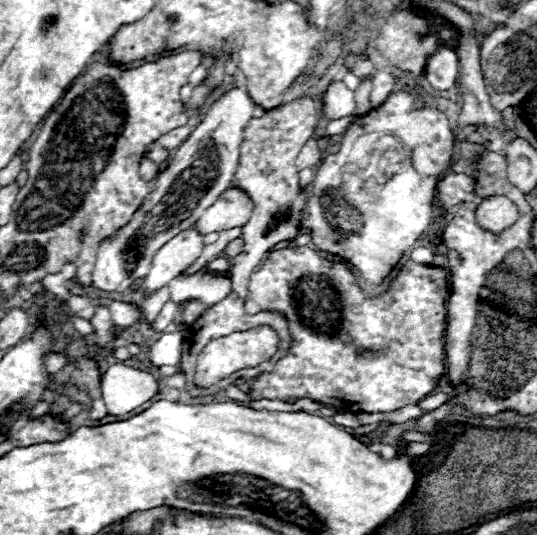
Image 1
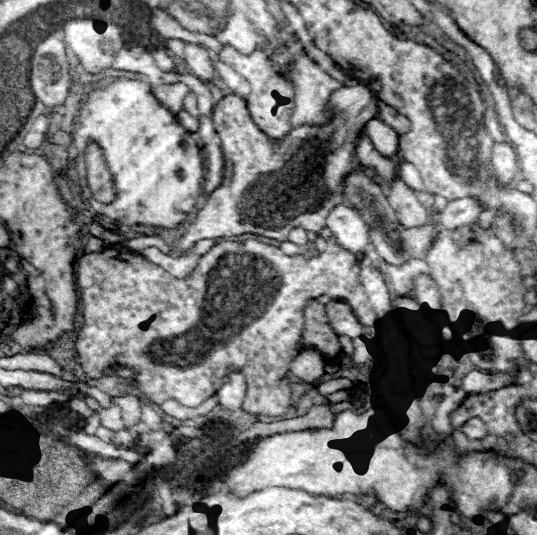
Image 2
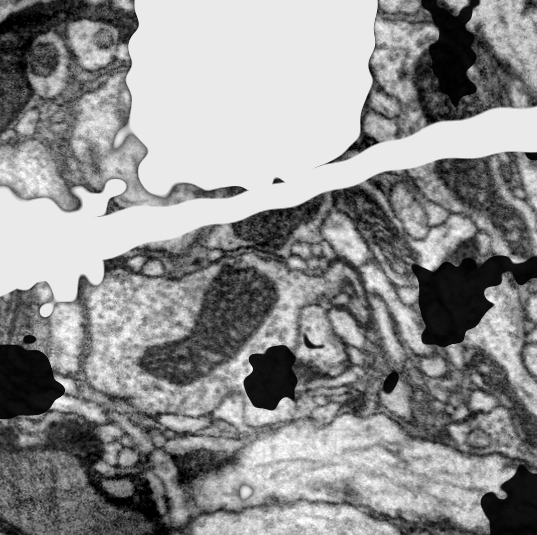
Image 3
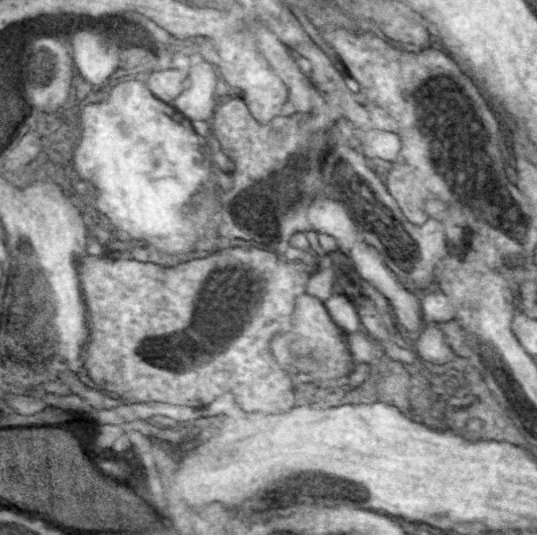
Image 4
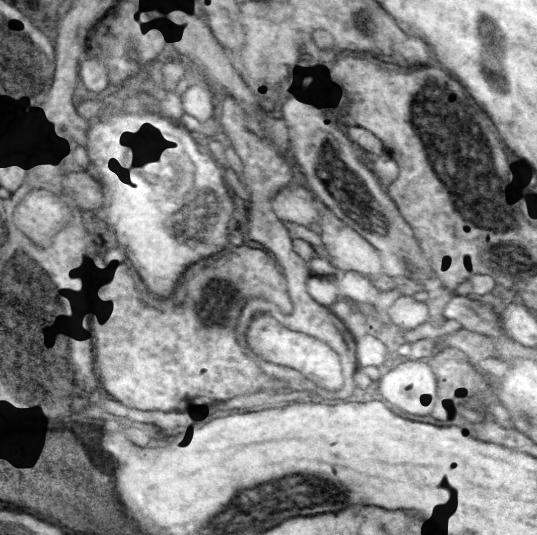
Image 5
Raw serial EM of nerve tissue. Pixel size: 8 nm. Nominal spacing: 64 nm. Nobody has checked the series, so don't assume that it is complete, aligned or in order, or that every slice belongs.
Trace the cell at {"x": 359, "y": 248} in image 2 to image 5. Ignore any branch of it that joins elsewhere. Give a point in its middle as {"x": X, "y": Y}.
{"x": 292, "y": 203}

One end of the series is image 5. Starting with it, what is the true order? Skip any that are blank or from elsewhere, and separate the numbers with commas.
5, 1, 4, 3, 2

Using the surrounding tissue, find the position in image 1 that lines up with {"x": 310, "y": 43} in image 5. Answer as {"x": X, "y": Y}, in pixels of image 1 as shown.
{"x": 226, "y": 43}

